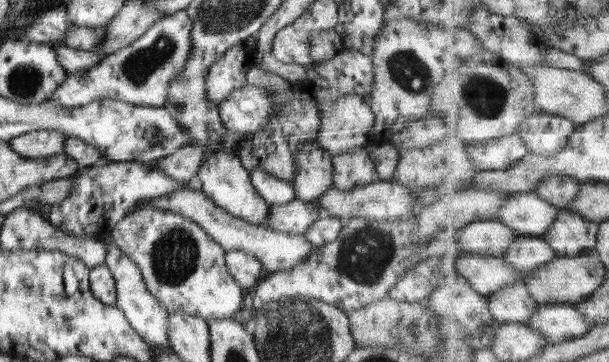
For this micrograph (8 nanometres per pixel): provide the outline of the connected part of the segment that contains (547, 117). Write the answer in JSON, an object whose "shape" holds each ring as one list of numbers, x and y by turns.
{"shape":[[542,112,527,119,519,134,530,144,533,152,554,155,570,143,579,128,573,119]]}

